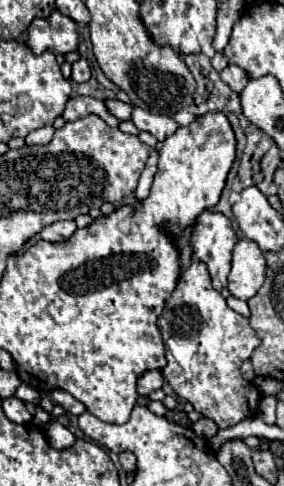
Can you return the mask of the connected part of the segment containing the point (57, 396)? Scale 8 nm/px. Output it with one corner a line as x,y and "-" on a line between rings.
56,389
56,391
50,393
50,397
52,397
52,403
62,405
62,407
64,407
66,411
70,411
72,415
82,415
82,413
86,411
86,407
84,407
78,399
74,399
70,393
66,393
66,391

